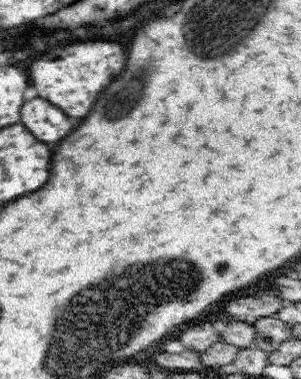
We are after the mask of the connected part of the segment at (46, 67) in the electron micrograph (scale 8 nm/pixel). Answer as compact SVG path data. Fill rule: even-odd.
M93 41L93 43L75 43L69 47L59 47L29 67L29 77L33 87L37 89L39 97L47 99L49 103L63 109L69 117L85 117L97 95L115 81L115 77L125 69L127 51L119 43L107 41Z

